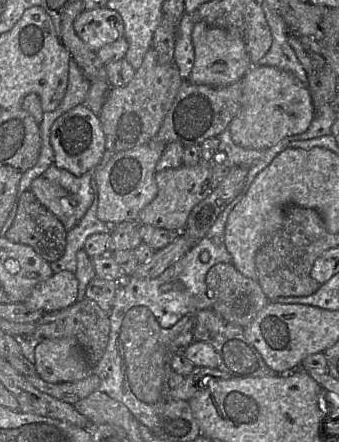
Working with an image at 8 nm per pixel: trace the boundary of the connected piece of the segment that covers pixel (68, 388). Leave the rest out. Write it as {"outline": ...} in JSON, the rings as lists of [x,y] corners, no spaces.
{"outline":[[[38,374],[26,378],[39,391],[72,405],[97,391],[101,381],[95,374],[79,381],[63,383],[48,383]]]}

